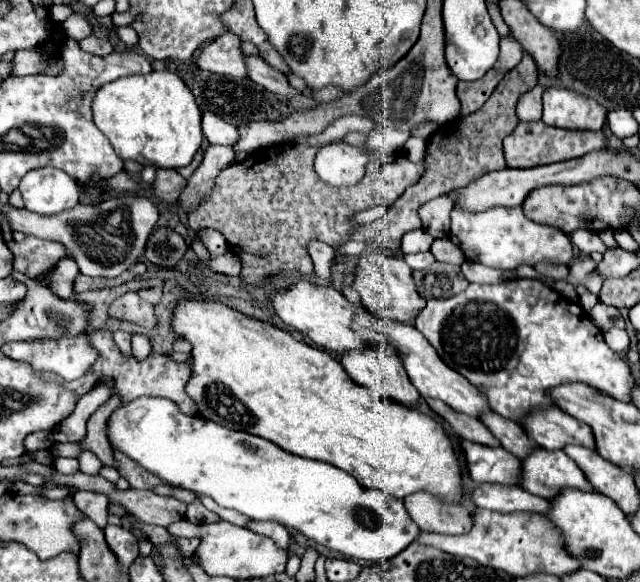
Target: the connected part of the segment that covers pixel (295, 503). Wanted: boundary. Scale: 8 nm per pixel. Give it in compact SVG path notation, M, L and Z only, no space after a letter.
M138 397L118 407L106 421L106 435L116 451L128 455L164 483L190 489L198 495L208 495L220 507L234 509L254 521L274 521L288 529L296 529L312 543L340 551L350 559L374 563L388 561L404 551L420 531L410 519L402 499L378 489L366 489L346 471L324 461L312 461L288 453L264 437L250 435L246 431L232 431L198 415L186 415L166 397Z

